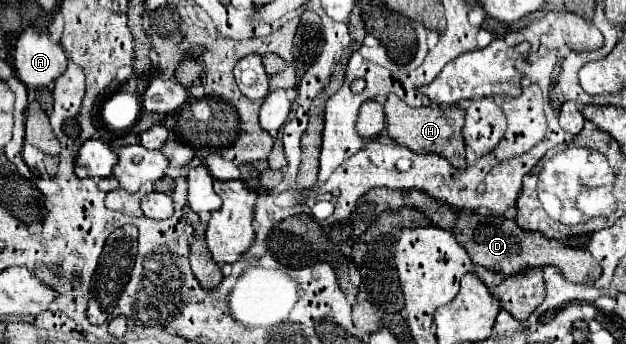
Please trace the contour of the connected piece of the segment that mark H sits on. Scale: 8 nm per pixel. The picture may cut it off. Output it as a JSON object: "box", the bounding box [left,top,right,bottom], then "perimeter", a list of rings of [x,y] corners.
{"box":[384,93,466,169],"perimeter":[[[394,93],[388,95],[384,103],[384,115],[386,115],[386,131],[388,135],[398,143],[408,147],[414,153],[438,153],[440,157],[448,159],[448,163],[456,169],[466,167],[466,151],[464,151],[464,137],[462,137],[462,125],[464,125],[464,111],[458,107],[408,107],[400,97]]]}

